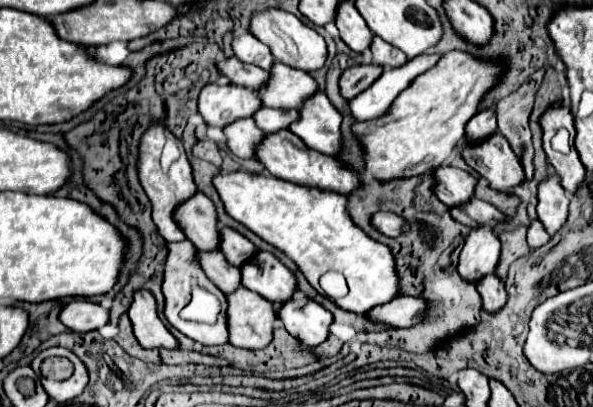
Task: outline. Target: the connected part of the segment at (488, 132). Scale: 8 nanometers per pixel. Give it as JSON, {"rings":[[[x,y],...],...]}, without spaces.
{"rings":[[[486,109],[476,113],[470,123],[466,123],[466,141],[470,145],[478,145],[482,141],[486,141],[488,137],[492,137],[492,133],[496,133],[496,115],[494,109]]]}

